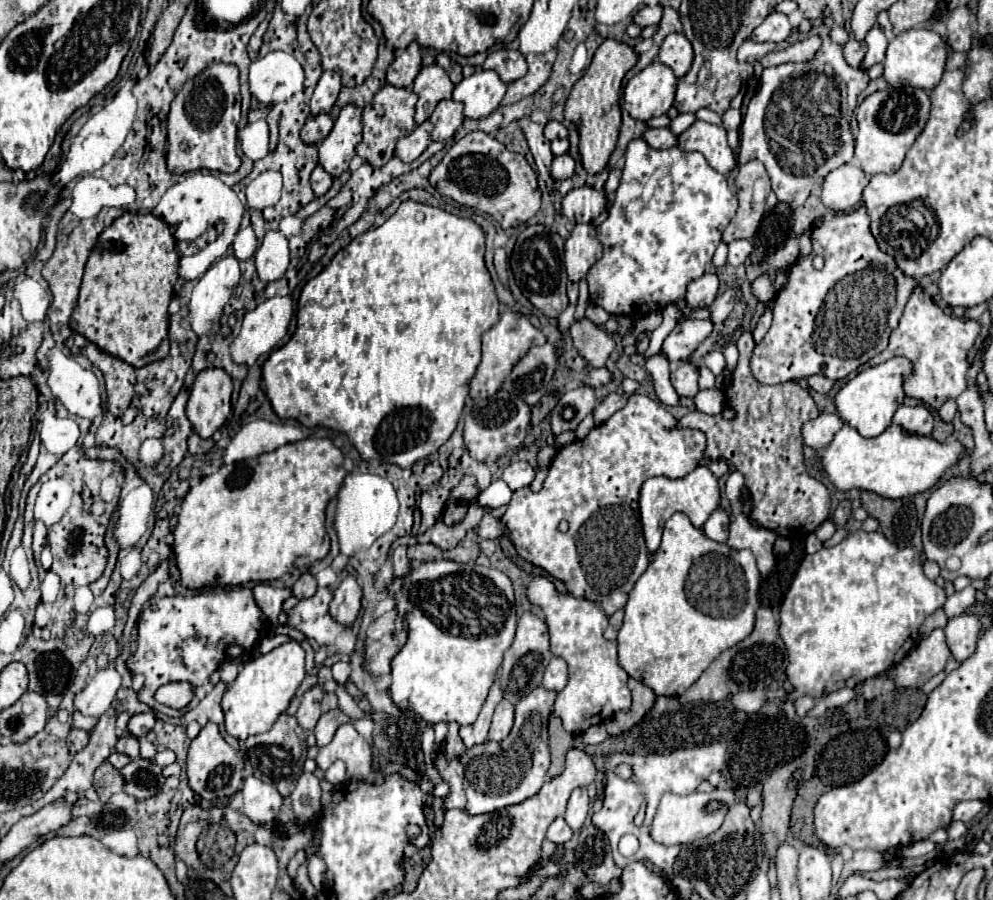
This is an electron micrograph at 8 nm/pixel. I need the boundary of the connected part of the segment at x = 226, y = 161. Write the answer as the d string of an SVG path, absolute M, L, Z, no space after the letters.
M211 63L201 75L187 79L171 103L167 115L167 169L179 175L197 169L235 173L241 165L237 155L239 119L239 69L227 63Z

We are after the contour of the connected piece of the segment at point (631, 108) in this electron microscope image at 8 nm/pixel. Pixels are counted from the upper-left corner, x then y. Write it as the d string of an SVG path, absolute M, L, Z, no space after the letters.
M653 61L627 81L623 91L623 109L639 121L661 117L675 101L675 87L677 77L673 71L667 65Z

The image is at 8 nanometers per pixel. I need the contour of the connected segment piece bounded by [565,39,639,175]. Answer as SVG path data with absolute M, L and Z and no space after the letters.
M605 39L599 49L595 51L595 57L589 65L589 71L573 85L567 103L565 103L565 117L575 121L579 127L579 153L581 153L581 163L589 175L597 175L605 169L609 155L615 149L619 127L621 127L621 83L625 73L635 67L637 63L637 53L631 45L615 41L615 39Z

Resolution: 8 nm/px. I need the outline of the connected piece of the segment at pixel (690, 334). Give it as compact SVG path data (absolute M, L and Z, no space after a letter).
M691 319L677 323L675 329L663 341L663 353L669 361L683 361L687 359L699 343L703 343L713 331L713 323L709 319Z

